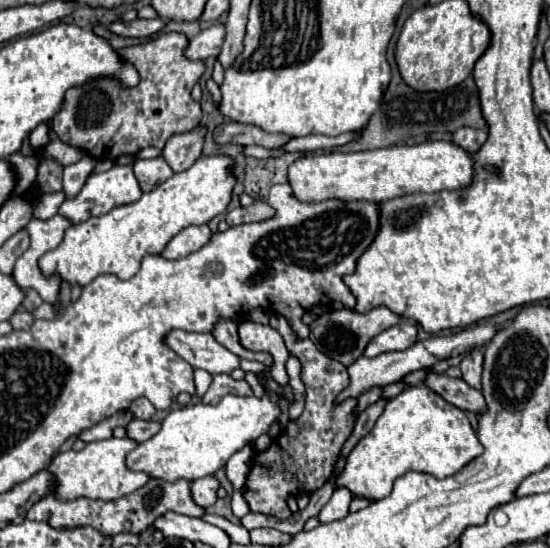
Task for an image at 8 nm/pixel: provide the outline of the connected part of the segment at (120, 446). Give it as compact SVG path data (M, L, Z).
M104 439L104 441L94 441L88 443L82 451L64 451L64 453L56 453L54 459L50 461L50 465L46 467L52 475L54 475L54 491L52 495L56 495L62 501L74 501L80 497L88 497L88 499L102 499L102 501L112 501L112 499L120 499L136 489L140 489L150 477L146 473L136 473L136 471L128 471L124 465L126 453L132 451L138 443L132 439Z

